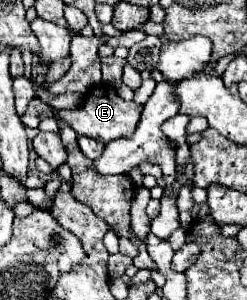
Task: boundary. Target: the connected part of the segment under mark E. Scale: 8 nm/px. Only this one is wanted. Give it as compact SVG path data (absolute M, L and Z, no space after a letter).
M99 84L87 94L85 102L79 108L75 108L75 110L55 110L55 116L59 116L63 122L67 122L77 134L91 136L91 138L107 144L111 140L131 136L135 132L135 126L139 124L141 112L143 112L143 104L137 104L133 100L125 102L111 86Z

